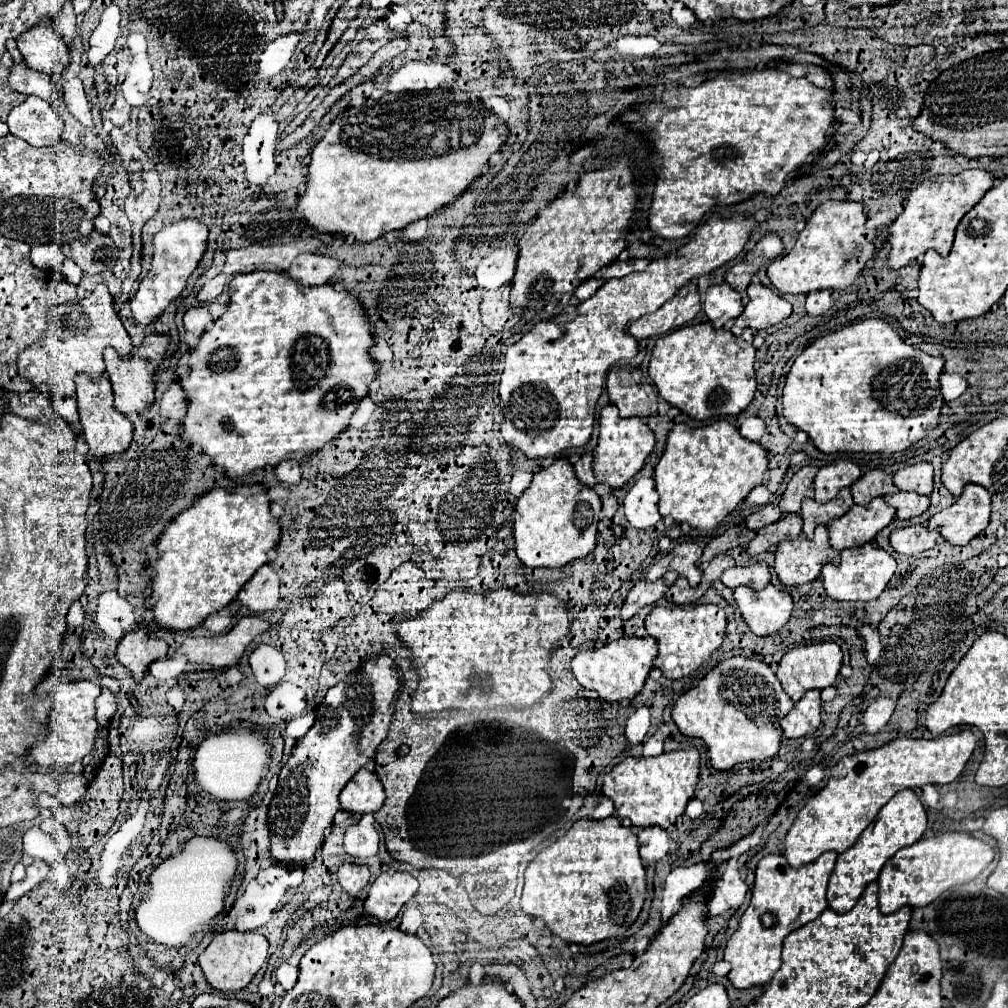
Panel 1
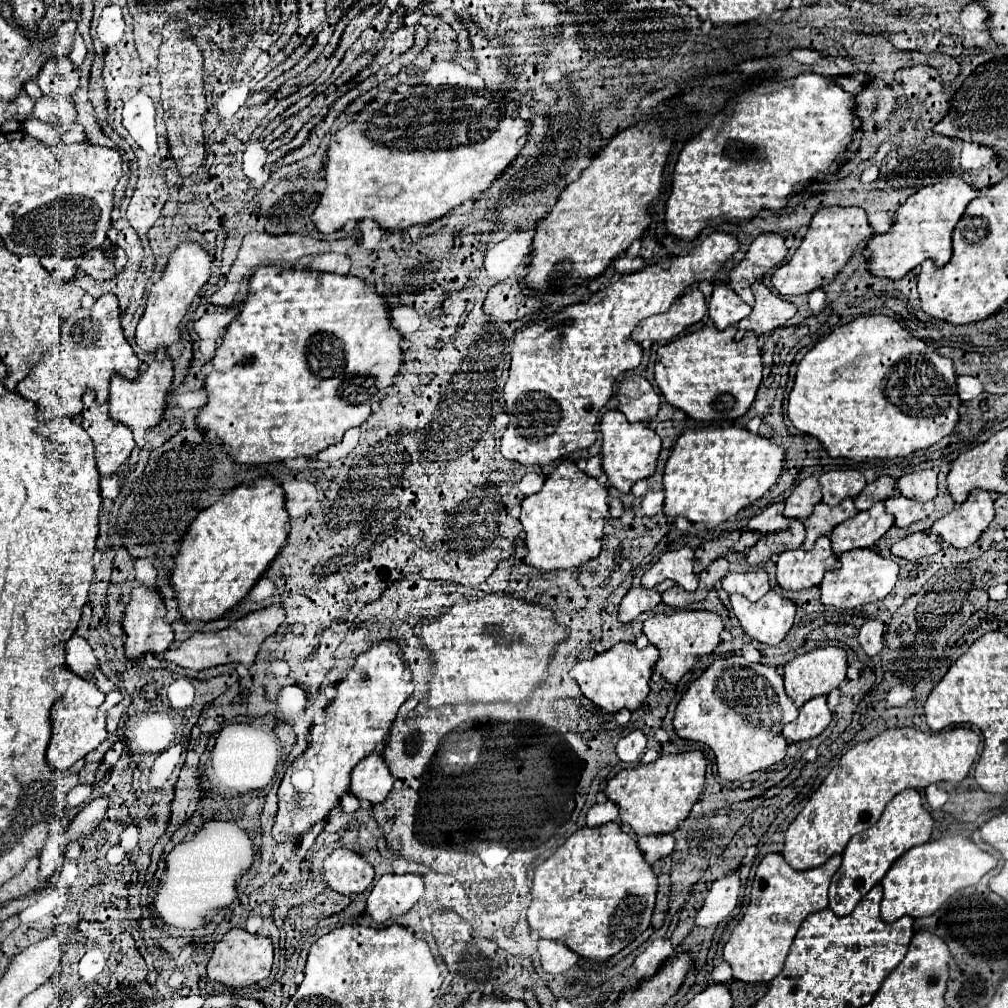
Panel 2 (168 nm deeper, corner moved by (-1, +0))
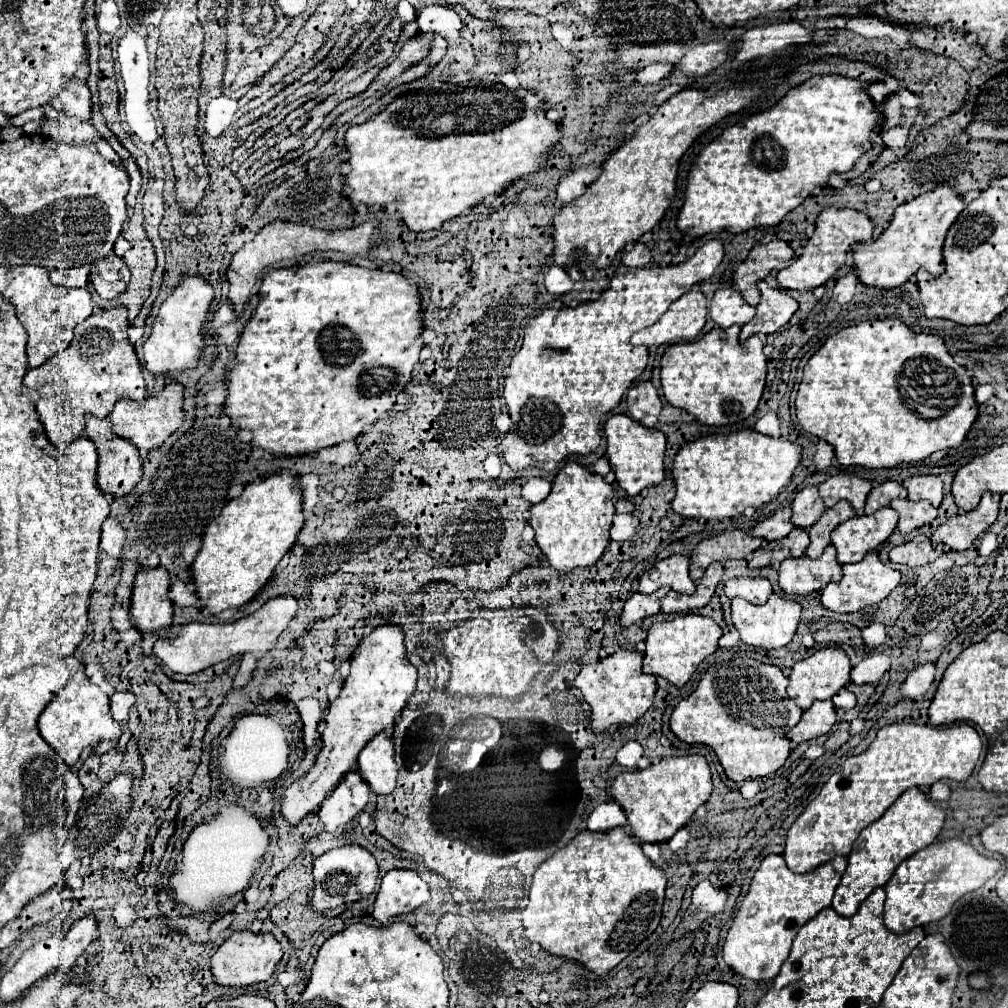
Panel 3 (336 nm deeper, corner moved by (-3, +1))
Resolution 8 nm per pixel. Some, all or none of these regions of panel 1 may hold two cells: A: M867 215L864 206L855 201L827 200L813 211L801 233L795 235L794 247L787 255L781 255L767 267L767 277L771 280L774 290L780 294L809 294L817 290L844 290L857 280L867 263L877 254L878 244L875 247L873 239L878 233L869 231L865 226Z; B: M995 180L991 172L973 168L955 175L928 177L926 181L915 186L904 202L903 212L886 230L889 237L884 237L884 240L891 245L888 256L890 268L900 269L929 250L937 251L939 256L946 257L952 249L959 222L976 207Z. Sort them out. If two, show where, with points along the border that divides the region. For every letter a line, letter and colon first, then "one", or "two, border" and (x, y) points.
A: one
B: one

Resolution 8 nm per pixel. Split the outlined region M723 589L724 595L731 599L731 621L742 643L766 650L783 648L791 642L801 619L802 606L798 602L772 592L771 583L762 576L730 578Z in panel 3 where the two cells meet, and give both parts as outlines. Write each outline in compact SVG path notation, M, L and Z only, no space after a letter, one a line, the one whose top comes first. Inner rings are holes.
M762 576L756 577L734 577L725 581L724 595L730 599L744 598L751 604L765 604L772 594L772 585L767 578Z
M772 592L762 605L751 604L744 598L731 599L731 621L740 634L741 642L762 649L783 648L796 634L801 619L802 606L789 598L782 598Z

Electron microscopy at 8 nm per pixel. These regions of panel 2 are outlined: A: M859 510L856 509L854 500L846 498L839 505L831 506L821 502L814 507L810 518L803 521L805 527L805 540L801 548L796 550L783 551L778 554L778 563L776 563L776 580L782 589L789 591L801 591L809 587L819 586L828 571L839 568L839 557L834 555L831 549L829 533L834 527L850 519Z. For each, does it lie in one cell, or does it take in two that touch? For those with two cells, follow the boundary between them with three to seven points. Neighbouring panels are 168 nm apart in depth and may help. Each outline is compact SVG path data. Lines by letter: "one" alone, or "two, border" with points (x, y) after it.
A: two, border (828, 536), (821, 536), (809, 550), (801, 548)

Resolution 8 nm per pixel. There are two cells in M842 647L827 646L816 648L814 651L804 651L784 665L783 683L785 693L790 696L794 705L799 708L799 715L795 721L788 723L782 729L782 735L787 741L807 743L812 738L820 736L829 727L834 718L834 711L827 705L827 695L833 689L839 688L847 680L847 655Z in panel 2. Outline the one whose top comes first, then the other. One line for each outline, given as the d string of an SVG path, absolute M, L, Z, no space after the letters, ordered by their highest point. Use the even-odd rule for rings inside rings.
M827 646L816 648L814 651L804 651L784 665L783 683L785 693L790 696L796 707L818 696L827 696L833 689L839 688L847 680L847 655L842 647Z
M827 696L814 697L799 708L795 721L788 723L782 729L782 735L787 741L807 743L812 738L820 736L829 727L834 718L834 711L827 705Z

